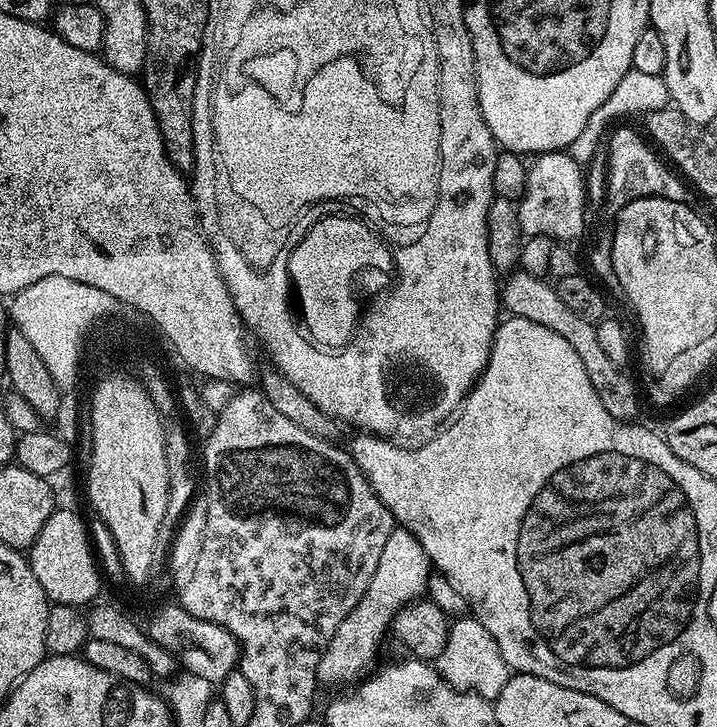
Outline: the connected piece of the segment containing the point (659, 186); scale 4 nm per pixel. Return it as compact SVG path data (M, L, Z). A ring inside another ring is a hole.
M620 128L613 136L611 133L607 137L609 213L615 214L630 202L647 196L657 196L667 200L687 201L689 199L689 185L661 159L657 149L640 132L639 134L632 128Z

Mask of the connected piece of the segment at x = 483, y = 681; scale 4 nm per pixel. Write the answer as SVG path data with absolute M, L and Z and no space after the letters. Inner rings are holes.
M465 614L451 621L448 630L446 650L435 660L440 677L447 684L461 690L476 692L482 699L494 702L498 694L502 694L502 686L506 686L510 669L506 658L498 650L498 642L494 642L494 634L482 626L482 622L471 614Z

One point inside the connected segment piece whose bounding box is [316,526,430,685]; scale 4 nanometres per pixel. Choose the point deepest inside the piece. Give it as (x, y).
(403, 571)

